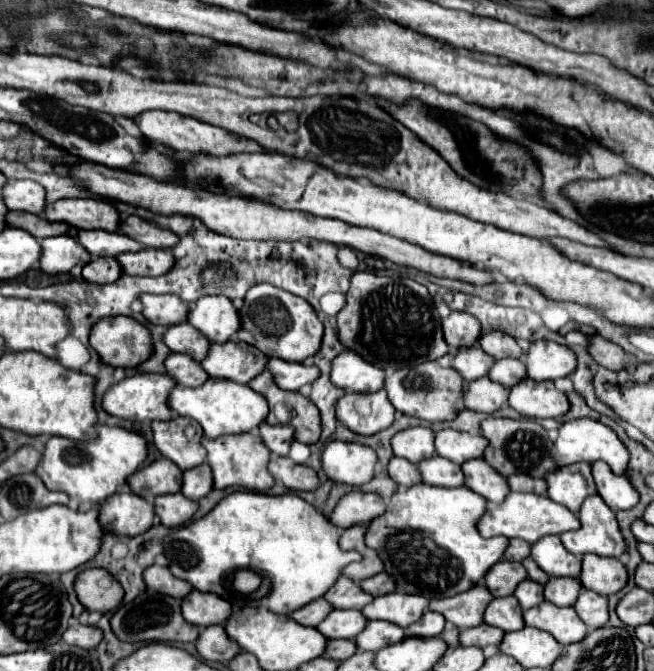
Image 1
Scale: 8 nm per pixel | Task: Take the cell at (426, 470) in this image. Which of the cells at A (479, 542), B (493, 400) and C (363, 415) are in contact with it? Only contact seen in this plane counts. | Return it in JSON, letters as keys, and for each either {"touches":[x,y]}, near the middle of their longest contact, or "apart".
{"A":{"touches":[442,486]},"B":"apart","C":"apart"}

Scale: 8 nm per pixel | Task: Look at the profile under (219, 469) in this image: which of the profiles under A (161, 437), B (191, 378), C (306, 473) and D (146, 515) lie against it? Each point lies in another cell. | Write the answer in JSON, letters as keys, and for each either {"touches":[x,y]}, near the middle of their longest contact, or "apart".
{"A":{"touches":[204,449]},"B":"apart","C":{"touches":[269,469]},"D":"apart"}

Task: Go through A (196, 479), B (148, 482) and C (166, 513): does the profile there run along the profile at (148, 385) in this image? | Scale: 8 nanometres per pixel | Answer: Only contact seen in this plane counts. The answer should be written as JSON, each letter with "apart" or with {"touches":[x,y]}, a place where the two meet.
{"A":"apart","B":"apart","C":"apart"}

